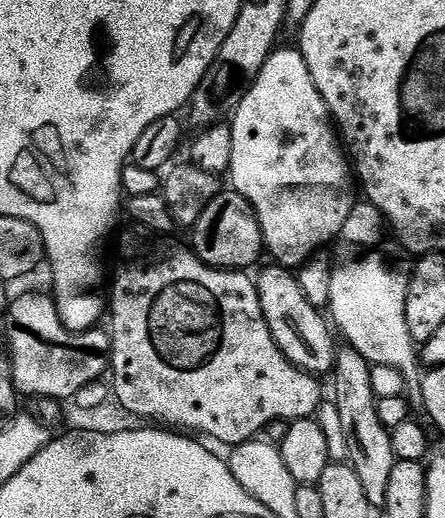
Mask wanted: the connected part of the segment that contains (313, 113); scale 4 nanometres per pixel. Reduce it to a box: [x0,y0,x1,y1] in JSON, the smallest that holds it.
[226,45,354,269]

